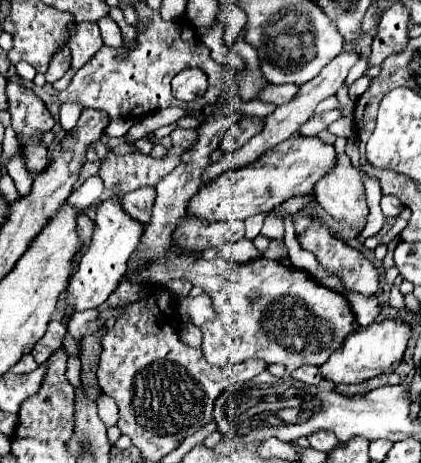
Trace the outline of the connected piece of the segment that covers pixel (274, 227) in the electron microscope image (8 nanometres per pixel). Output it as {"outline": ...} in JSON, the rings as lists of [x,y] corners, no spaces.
{"outline":[[[303,195],[303,197],[293,197],[285,203],[281,203],[277,209],[269,211],[267,217],[265,217],[265,223],[263,223],[263,229],[261,229],[261,235],[265,237],[273,237],[277,241],[281,241],[284,238],[284,224],[283,219],[291,213],[297,213],[303,205],[307,205],[309,201],[313,199],[313,195]]]}

